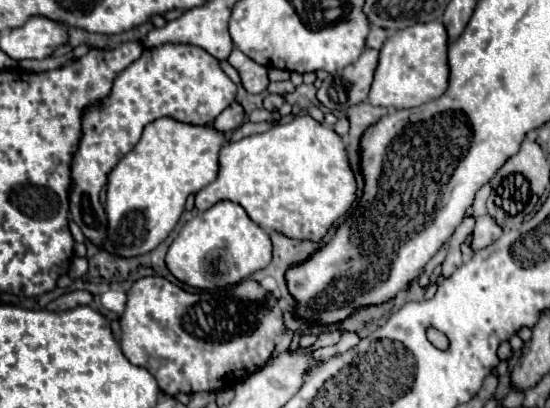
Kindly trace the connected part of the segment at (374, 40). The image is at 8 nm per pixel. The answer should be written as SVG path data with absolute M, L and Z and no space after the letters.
M372 27L368 41L366 41L366 49L380 49L384 39L386 39L386 31L380 29L380 27Z

